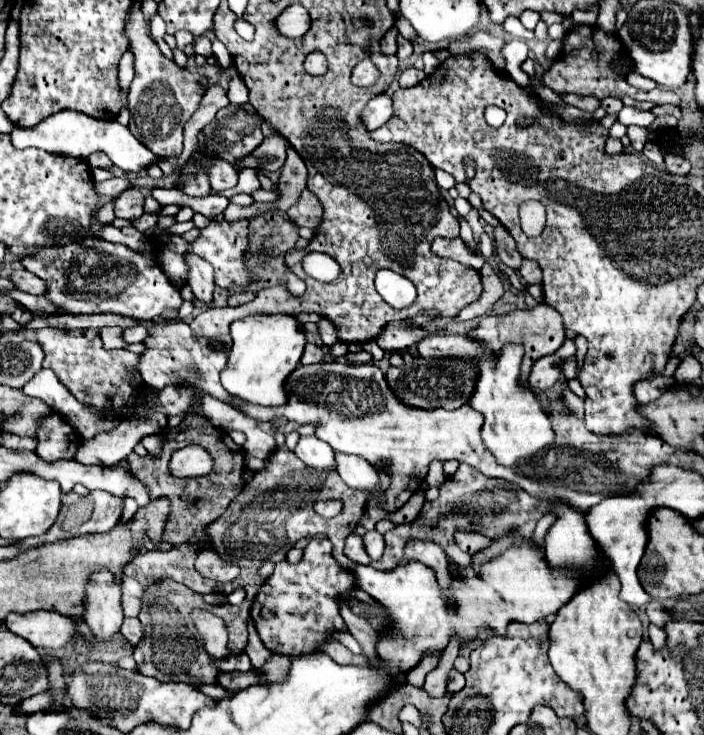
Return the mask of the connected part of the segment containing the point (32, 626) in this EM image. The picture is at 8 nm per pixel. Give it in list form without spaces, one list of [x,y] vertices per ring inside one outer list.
[[[30,612],[30,614],[10,614],[6,626],[12,634],[22,636],[34,648],[64,648],[78,634],[78,624],[72,618],[52,614],[52,612]]]

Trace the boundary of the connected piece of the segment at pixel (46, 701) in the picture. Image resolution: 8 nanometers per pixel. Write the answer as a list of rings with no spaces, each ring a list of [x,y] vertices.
[[[40,693],[22,701],[16,708],[15,713],[20,715],[42,711],[49,708],[51,701],[52,698],[48,693]]]

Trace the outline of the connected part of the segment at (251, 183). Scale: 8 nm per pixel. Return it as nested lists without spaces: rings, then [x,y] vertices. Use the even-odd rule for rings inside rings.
[[[245,168],[239,172],[238,184],[234,188],[224,190],[219,193],[212,191],[212,193],[224,196],[228,199],[230,199],[235,194],[239,193],[251,195],[253,191],[261,188],[261,184],[257,176],[258,172],[259,172],[258,168],[256,169]]]

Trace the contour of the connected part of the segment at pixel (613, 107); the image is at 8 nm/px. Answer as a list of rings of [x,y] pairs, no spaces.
[[[614,97],[602,99],[600,105],[607,114],[618,114],[624,106],[621,99],[614,99]]]

